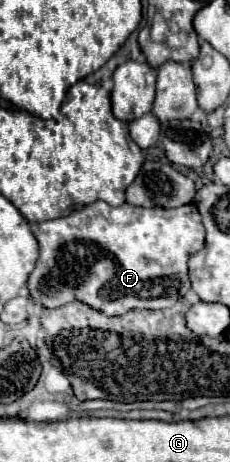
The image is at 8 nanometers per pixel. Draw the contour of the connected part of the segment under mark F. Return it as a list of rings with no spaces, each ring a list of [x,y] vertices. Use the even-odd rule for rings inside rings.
[[[95,201],[67,217],[33,223],[31,233],[39,243],[39,259],[27,281],[31,301],[41,309],[57,309],[81,301],[105,315],[175,305],[191,289],[187,261],[195,251],[203,249],[205,239],[203,223],[193,203],[177,209],[143,209],[129,203],[113,207],[105,201]],[[69,243],[89,245],[87,261],[77,267],[65,263],[63,249]],[[53,269],[59,269],[61,281],[51,281]]]

